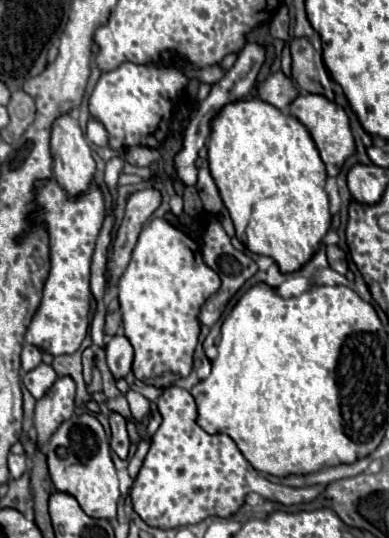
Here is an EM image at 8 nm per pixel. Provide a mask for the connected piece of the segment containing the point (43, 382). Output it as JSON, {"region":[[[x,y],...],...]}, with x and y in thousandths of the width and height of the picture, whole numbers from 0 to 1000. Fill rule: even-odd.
{"region":[[[103,675],[93,686],[82,686],[82,690],[57,697],[57,712],[82,730],[87,742],[103,742],[134,719],[134,712],[144,704],[149,704],[144,690],[129,678],[118,678],[118,675]]]}

